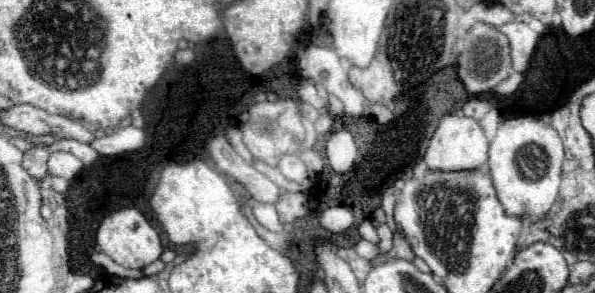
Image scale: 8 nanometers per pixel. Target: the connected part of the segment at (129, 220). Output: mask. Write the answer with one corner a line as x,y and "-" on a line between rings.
135,207
119,209
119,211
107,215
97,229
97,245
115,263
119,263
123,267
129,267
129,269
143,269
147,265
151,265
153,261
157,261
165,251
165,245
161,241
161,235
157,233
157,229

